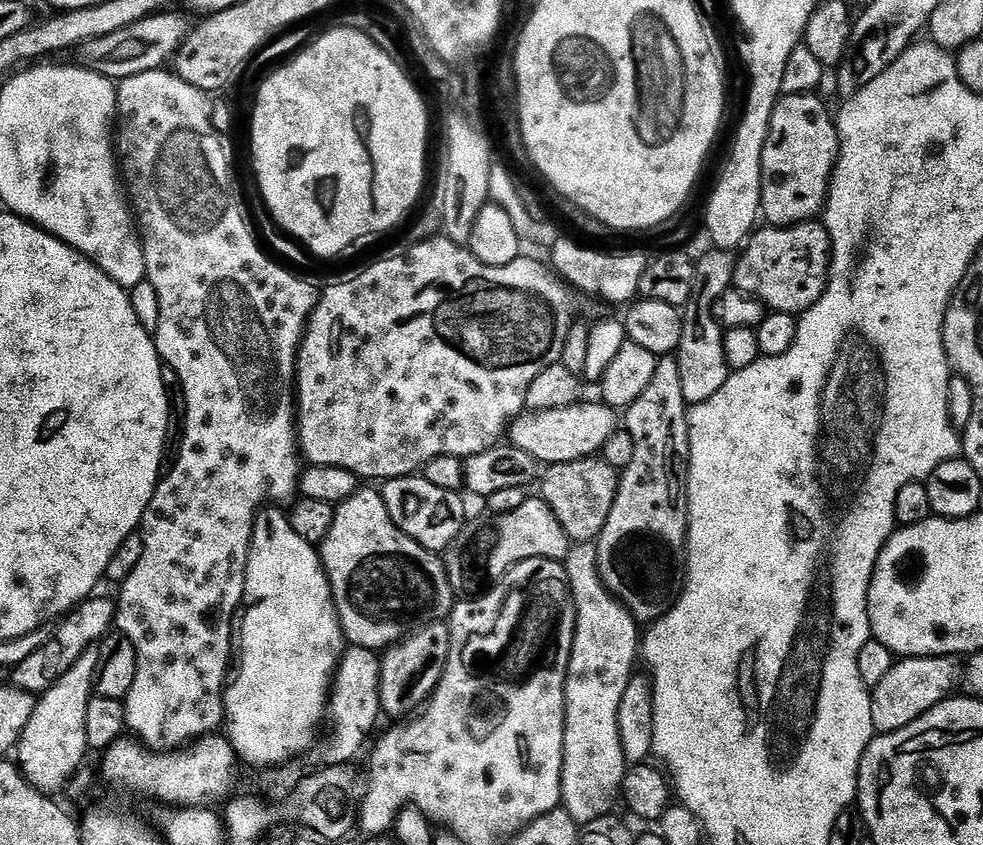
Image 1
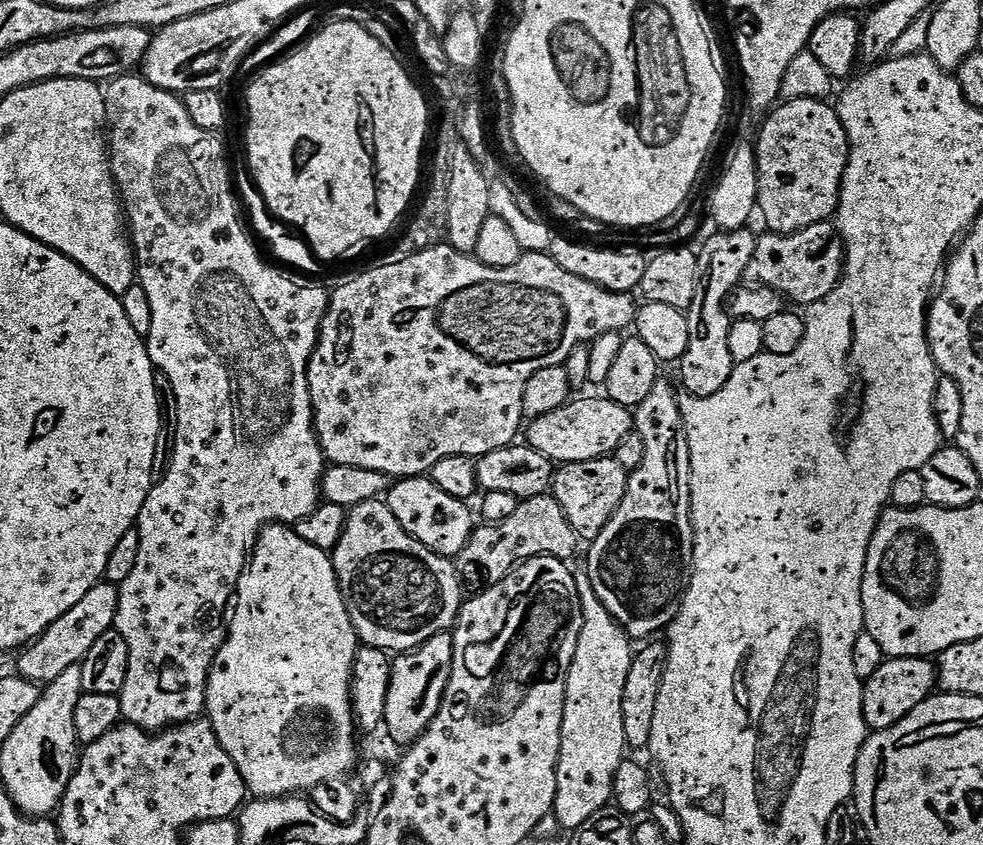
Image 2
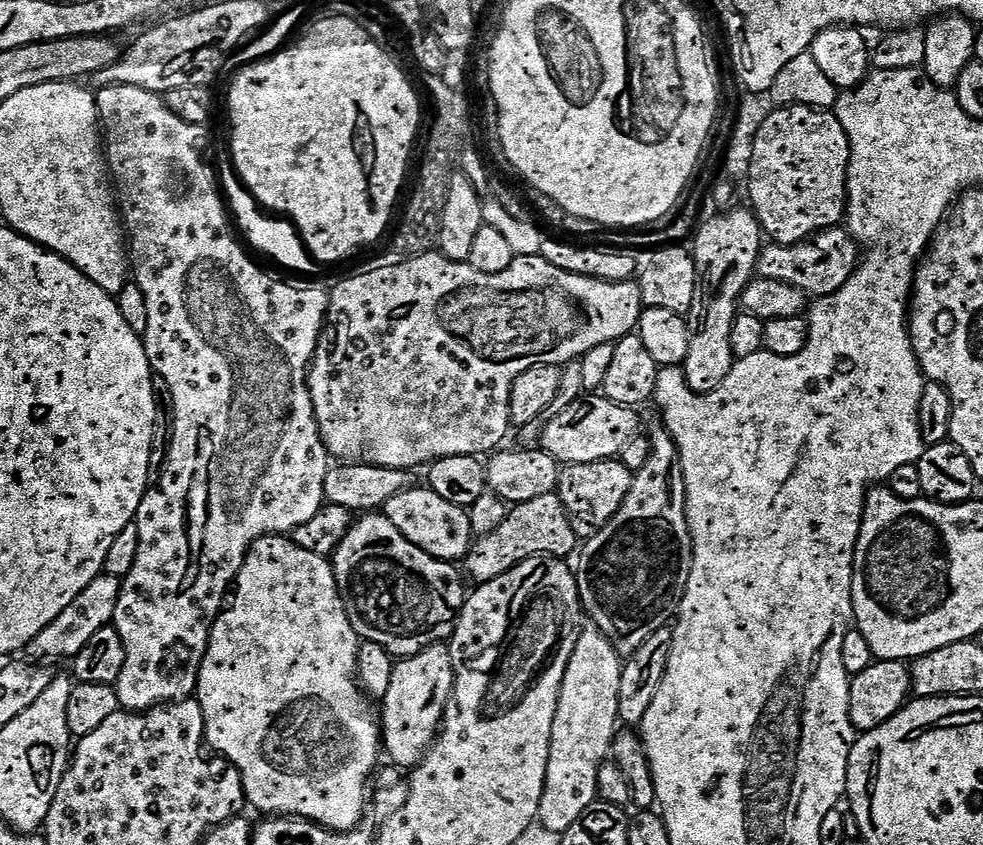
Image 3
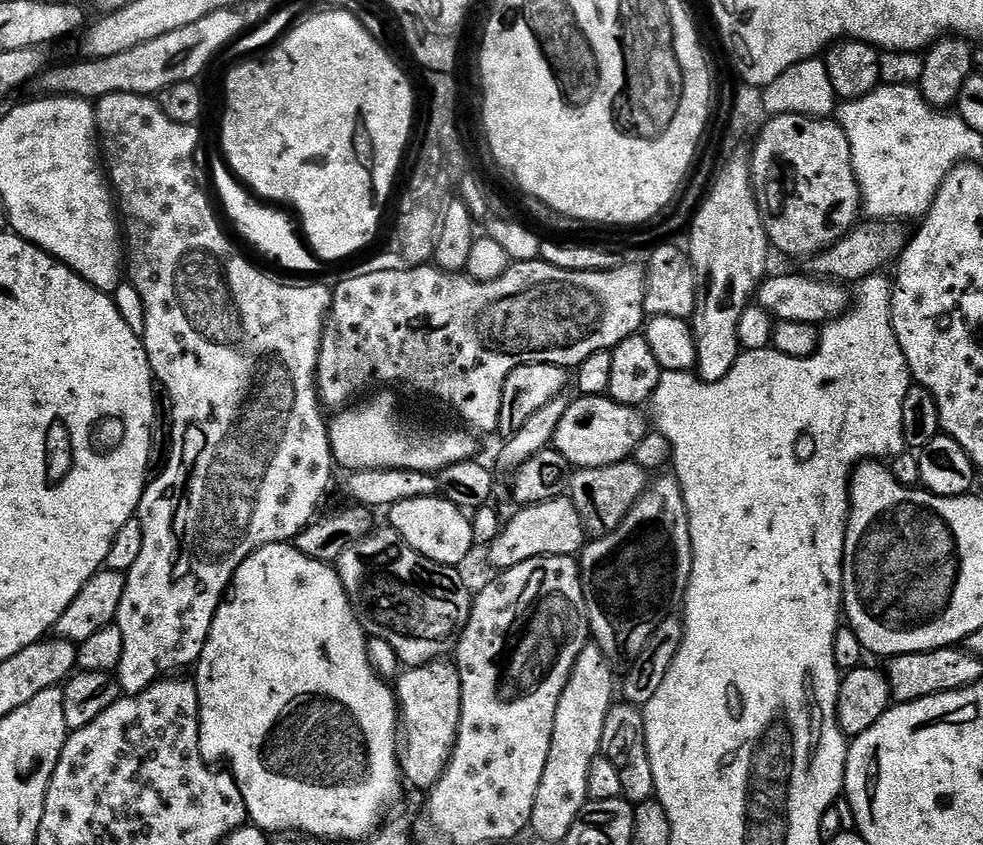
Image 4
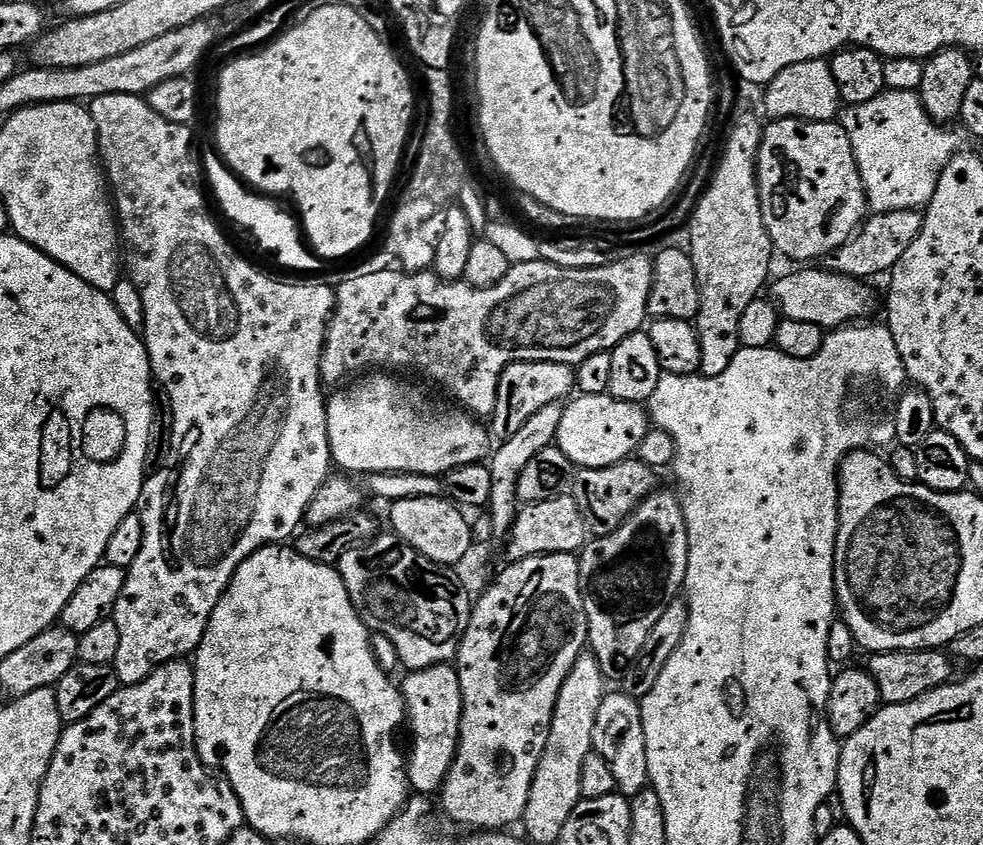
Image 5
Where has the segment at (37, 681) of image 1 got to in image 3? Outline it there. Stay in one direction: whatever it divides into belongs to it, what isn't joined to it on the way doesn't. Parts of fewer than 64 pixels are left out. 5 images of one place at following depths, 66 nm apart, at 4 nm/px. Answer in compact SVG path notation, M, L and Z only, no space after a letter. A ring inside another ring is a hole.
M96 576L94 582L90 582L90 586L86 586L86 590L82 590L82 594L78 594L78 598L74 598L74 602L70 602L70 606L66 606L66 610L62 610L62 614L58 614L58 618L54 618L50 626L46 626L46 630L42 630L42 634L38 634L29 642L26 649L27 659L32 662L68 662L76 657L82 646L86 646L86 642L90 642L90 638L98 634L98 630L112 624L114 610L120 597L121 583L121 577L118 576Z

